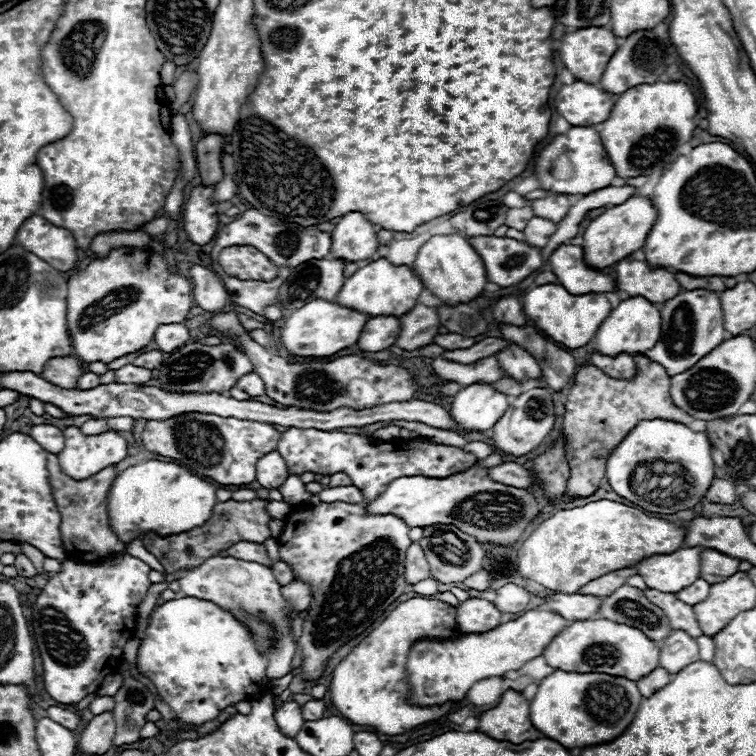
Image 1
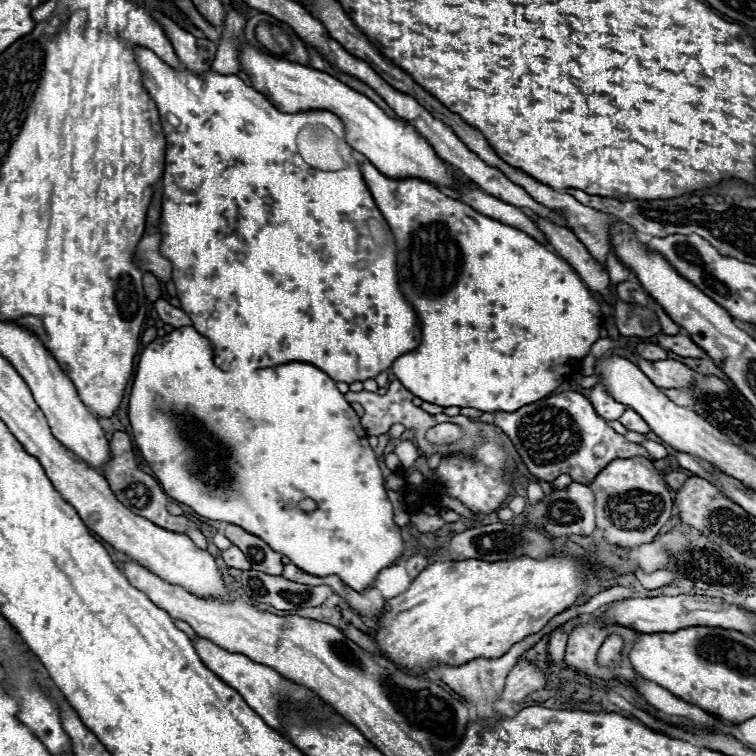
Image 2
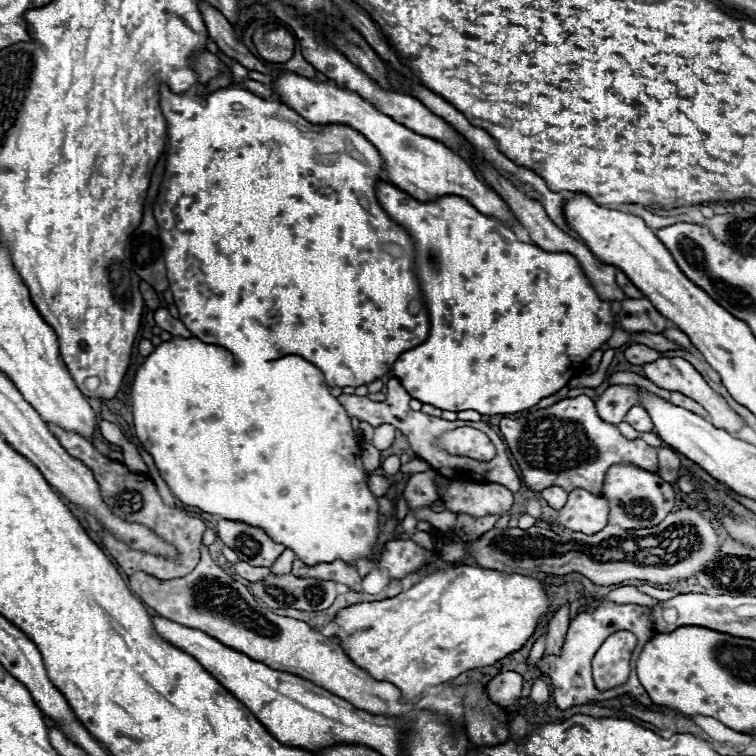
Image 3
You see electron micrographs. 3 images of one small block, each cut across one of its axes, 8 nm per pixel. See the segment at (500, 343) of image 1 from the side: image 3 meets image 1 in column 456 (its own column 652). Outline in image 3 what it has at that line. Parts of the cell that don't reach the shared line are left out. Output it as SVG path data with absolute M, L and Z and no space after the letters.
M634 344L634 346L626 348L624 356L626 356L626 360L628 360L630 364L644 366L644 364L648 364L648 362L652 362L652 360L658 360L658 358L660 358L660 352L648 348L648 346L642 346L642 344Z

